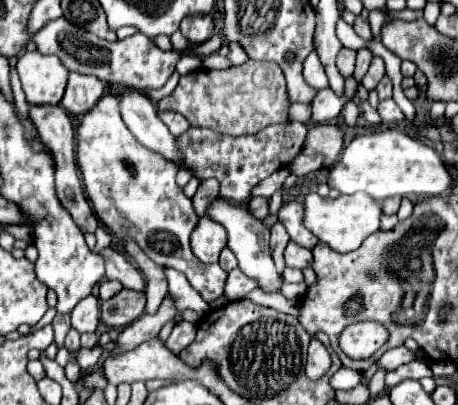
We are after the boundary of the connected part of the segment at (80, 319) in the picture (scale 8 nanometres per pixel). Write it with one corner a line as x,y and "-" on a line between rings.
89,294
73,310
73,326
79,332
95,332
101,324
101,302
97,296

